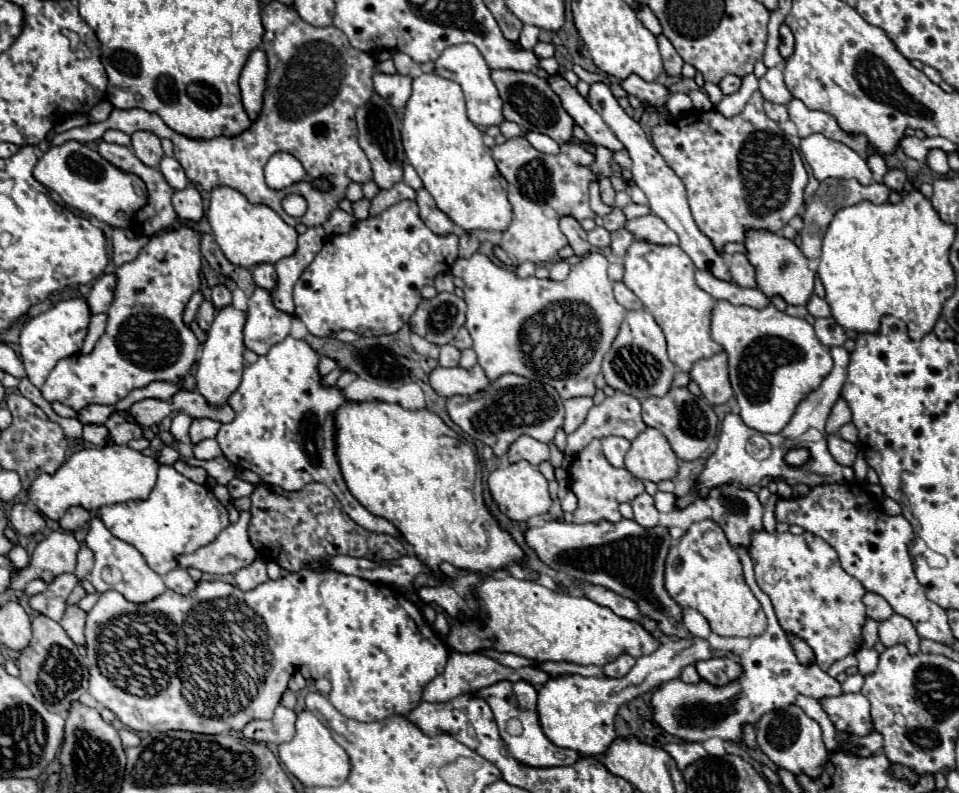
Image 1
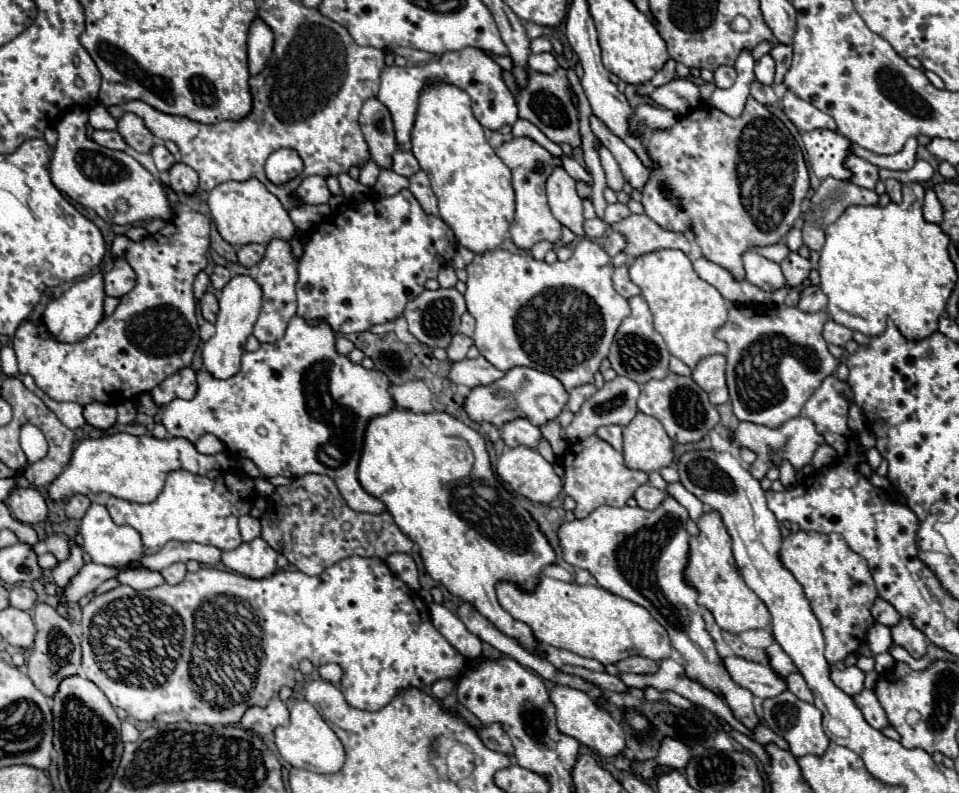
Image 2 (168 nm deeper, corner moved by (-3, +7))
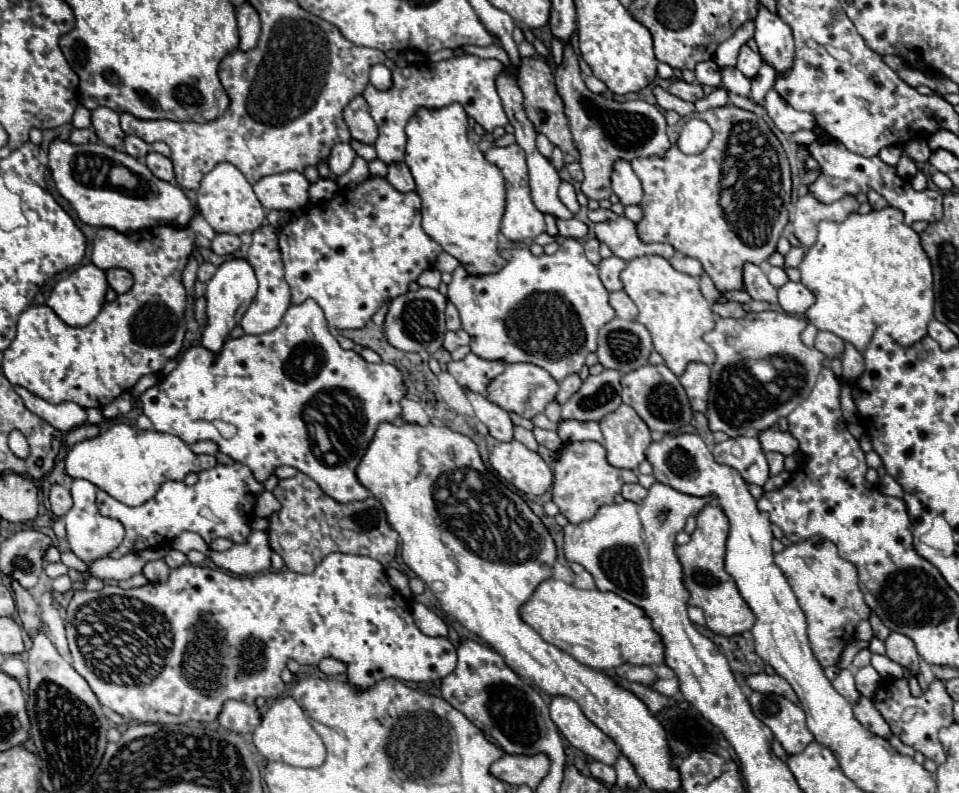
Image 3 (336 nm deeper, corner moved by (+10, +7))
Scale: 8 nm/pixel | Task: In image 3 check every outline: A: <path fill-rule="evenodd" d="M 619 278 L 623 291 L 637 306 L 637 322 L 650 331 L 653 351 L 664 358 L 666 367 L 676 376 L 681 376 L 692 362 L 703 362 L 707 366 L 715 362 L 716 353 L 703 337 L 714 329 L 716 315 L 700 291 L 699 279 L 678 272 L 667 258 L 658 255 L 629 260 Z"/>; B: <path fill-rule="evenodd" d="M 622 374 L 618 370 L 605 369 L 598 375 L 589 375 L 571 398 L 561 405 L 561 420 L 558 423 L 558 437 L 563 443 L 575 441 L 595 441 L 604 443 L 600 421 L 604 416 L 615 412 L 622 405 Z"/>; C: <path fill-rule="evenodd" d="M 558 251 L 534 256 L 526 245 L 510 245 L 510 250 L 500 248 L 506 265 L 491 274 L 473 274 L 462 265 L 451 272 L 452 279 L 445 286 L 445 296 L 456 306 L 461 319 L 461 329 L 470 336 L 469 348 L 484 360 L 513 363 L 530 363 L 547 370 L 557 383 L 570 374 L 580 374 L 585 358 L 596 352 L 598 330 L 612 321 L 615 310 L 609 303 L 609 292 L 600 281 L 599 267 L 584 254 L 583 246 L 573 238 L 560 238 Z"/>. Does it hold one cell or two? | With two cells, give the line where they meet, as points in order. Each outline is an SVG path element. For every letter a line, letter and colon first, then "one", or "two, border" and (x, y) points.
A: one
B: two, border (561, 419), (596, 421), (598, 423)
C: one

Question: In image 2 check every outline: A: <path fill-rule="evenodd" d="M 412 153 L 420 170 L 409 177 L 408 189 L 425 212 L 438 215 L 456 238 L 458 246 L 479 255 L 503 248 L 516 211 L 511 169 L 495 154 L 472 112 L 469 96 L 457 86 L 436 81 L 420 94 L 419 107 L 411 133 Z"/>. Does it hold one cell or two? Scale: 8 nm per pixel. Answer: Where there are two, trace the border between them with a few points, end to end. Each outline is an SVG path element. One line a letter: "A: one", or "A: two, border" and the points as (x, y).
A: two, border (420, 168), (428, 178), (431, 189), (436, 197), (438, 214)

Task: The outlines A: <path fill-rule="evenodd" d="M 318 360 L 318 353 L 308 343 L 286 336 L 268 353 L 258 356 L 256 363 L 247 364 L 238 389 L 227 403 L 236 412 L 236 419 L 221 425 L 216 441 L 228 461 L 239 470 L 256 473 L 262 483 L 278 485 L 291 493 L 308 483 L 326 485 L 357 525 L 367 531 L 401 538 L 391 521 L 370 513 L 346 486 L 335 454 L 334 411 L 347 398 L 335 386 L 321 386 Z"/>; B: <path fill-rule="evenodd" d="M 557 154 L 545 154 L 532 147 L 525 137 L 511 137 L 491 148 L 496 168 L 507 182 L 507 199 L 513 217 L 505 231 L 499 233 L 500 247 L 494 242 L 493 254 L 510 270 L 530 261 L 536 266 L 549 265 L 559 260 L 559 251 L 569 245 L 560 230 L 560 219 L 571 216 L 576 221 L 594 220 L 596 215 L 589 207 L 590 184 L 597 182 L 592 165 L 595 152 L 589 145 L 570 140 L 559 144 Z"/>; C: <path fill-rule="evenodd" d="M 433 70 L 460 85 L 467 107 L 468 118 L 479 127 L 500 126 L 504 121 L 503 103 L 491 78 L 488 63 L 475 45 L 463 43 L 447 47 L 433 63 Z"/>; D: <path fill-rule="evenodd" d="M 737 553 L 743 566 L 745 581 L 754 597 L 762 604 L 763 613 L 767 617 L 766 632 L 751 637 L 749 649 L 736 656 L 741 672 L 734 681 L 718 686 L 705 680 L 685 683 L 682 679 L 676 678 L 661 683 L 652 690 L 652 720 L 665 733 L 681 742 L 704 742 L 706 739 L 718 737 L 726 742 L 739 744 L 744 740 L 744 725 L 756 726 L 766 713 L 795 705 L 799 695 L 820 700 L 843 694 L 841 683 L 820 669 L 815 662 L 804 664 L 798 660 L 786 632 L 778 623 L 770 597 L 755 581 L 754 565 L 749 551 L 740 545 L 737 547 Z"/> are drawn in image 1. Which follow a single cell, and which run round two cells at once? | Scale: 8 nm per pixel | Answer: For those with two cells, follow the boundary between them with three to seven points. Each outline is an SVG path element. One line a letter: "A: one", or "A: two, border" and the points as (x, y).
A: one
B: one
C: one
D: one

